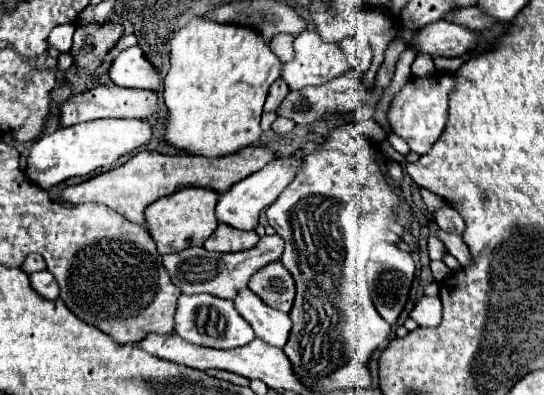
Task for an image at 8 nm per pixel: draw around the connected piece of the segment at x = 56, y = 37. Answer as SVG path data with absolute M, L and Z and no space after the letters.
M75 24L57 26L49 36L49 44L55 46L59 52L69 52L71 42L73 42L73 32L75 32Z

